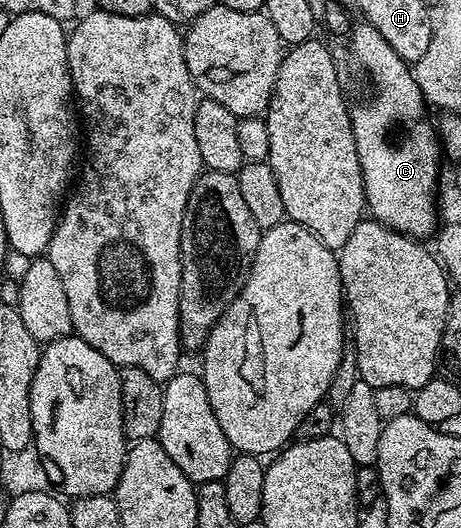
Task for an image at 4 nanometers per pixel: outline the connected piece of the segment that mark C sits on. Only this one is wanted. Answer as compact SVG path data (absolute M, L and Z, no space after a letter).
M361 25L353 27L348 41L355 60L366 69L374 85L374 95L351 109L350 127L356 136L368 214L398 234L426 240L439 225L434 189L438 186L438 165L444 162L442 144L435 123L426 119L428 103L416 84L413 69L392 52L388 40L376 28Z

